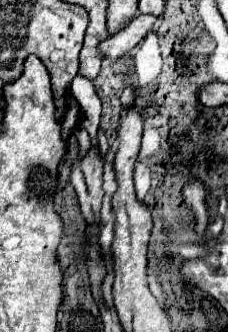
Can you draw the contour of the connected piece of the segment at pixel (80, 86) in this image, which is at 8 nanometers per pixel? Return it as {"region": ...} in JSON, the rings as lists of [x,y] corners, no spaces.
{"region":[[[81,73],[71,83],[71,93],[81,105],[81,125],[87,129],[93,147],[99,147],[97,131],[101,119],[101,99],[91,81],[87,81]]]}

